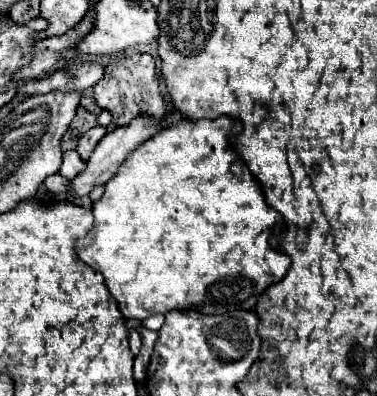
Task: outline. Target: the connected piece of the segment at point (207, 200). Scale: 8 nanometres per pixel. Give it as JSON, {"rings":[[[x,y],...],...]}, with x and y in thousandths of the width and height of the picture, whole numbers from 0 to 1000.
{"rings":[[[589,293],[573,303],[477,303],[456,313],[451,323],[430,328],[408,348],[377,359],[324,414],[324,424],[308,434],[308,444],[281,465],[276,495],[244,515],[244,540],[249,540],[249,571],[233,586],[228,601],[207,606],[218,621],[202,621],[202,641],[212,657],[223,657],[239,677],[265,687],[276,697],[276,712],[313,763],[318,788],[329,803],[366,803],[387,808],[398,793],[440,793],[451,783],[493,783],[504,773],[520,773],[536,793],[594,793],[610,783],[674,783],[684,753],[695,737],[721,722],[727,712],[743,712],[769,672],[769,646],[748,641],[743,631],[727,631],[716,621],[716,596],[727,591],[732,566],[748,566],[748,581],[759,581],[759,566],[748,561],[748,545],[711,520],[706,495],[695,490],[690,460],[663,439],[663,424],[642,409],[631,384],[615,369],[615,348],[642,338],[642,308],[610,293]]]}

